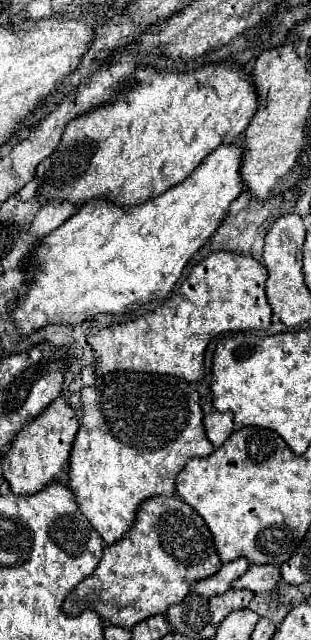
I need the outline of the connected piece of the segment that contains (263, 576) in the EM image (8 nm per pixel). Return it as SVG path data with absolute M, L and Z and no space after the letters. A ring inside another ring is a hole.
M273 564L249 566L247 574L243 574L241 578L237 578L237 582L233 582L233 588L245 588L251 592L269 592L275 590L279 580L281 580L279 566Z

